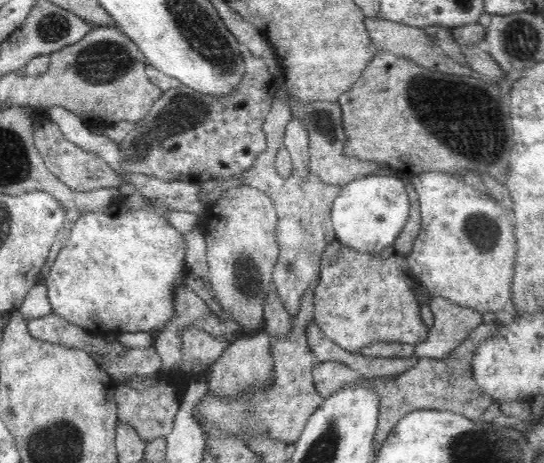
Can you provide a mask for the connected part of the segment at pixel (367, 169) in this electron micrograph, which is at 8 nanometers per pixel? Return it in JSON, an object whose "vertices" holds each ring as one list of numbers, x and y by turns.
{"vertices":[[289,97,291,104,293,122,300,122,306,126,309,136,309,173,317,175,323,183,344,186,352,183,355,179,360,179,371,175,375,169,390,167,385,163,375,163,365,161,356,157,349,157,344,154,344,127,342,126,342,109,338,103,333,102,311,102,305,105,296,103]]}

